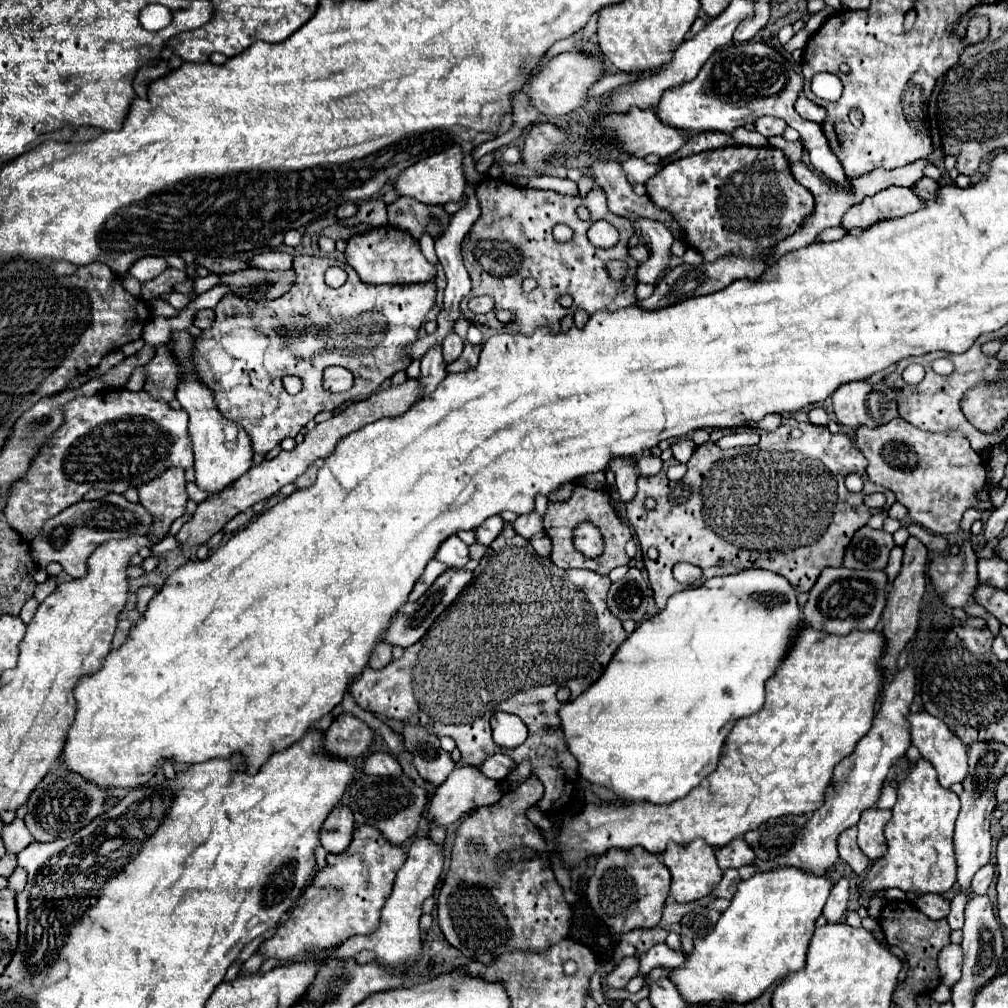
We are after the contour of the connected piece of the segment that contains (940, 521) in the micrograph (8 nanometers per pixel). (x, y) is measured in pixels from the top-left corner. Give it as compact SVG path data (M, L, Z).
M896 418L888 424L856 430L856 446L866 456L866 474L874 484L880 484L896 494L914 522L922 524L934 534L958 532L966 508L976 506L974 494L986 482L986 466L982 458L970 448L960 432L924 432L910 422Z

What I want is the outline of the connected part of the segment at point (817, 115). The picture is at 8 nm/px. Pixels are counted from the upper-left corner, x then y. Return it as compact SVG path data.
M800 96L796 100L796 112L800 116L804 116L804 120L812 120L812 122L818 122L818 124L822 124L824 118L826 118L824 108L818 106L818 104L814 104L814 102L810 102L806 96Z

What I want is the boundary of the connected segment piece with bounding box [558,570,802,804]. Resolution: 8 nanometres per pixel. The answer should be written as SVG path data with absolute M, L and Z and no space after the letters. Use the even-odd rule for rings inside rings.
M746 570L746 572L740 572L736 576L734 574L732 576L718 576L718 578L706 580L698 588L688 588L688 590L682 590L682 592L676 592L674 596L670 596L668 604L666 604L666 608L662 612L658 612L652 618L646 618L620 644L620 648L614 652L612 660L604 668L602 676L586 692L582 692L574 702L566 702L558 710L560 726L562 726L562 732L564 732L568 750L578 760L580 776L590 784L612 788L612 792L622 802L670 804L674 800L684 798L710 772L716 770L724 740L726 740L728 732L732 730L732 726L736 724L736 720L740 720L744 716L750 716L750 714L756 714L764 706L764 682L776 670L778 662L784 658L786 648L790 646L792 632L796 628L800 628L800 626L802 626L802 618L800 618L800 610L798 610L798 604L796 604L796 590L792 590L792 586L790 586L790 582L786 578L780 578L778 574L764 572L764 570ZM768 590L788 590L788 602L784 602L780 606L760 606L760 602L756 602L756 594L762 594L762 592L768 592Z

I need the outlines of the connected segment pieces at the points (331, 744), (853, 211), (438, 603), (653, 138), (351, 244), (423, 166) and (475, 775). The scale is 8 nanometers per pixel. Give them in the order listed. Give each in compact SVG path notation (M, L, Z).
M340 714L326 730L324 748L340 758L358 758L368 750L372 740L374 732L362 720L350 720L350 714Z
M888 186L880 190L878 194L864 198L862 204L852 206L844 218L842 226L846 230L852 228L868 228L878 220L886 218L900 218L904 214L916 212L926 206L926 200L916 194L914 188L904 188L904 186Z
M448 568L444 574L438 576L438 580L432 584L432 588L418 598L418 602L414 602L414 604L406 602L406 604L396 612L396 616L392 618L392 628L388 628L388 632L384 634L384 640L386 640L388 644L392 644L392 646L398 644L398 646L402 646L402 648L408 648L408 646L412 646L414 642L418 642L418 640L424 636L424 632L432 626L432 622L454 602L454 598L468 586L468 582L470 582L472 578L474 578L474 572L472 572L472 570L466 570L466 568L462 568L462 570Z
M632 108L624 114L610 114L604 118L604 122L600 124L600 130L604 130L610 138L618 138L618 142L622 144L622 148L626 152L630 152L636 158L646 158L648 154L658 154L660 158L666 158L670 154L674 154L676 150L680 150L688 140L688 134L684 130L678 130L674 126L664 124L654 108L642 110L642 108Z
M380 226L370 232L352 236L348 240L344 256L346 256L346 262L356 270L360 280L370 286L422 284L422 282L432 282L432 278L436 278L436 268L422 256L418 242L412 242L412 238L408 238L408 234L404 234L402 230L396 230L392 226Z
M456 144L444 152L432 154L424 158L422 162L416 162L400 172L400 176L394 182L394 190L400 196L416 198L424 204L446 204L446 202L458 202L464 194L466 178L462 172L462 148Z
M460 766L460 768L452 770L448 780L444 784L440 784L436 794L430 798L428 822L438 824L438 826L450 826L452 822L460 820L466 812L480 808L480 806L492 806L500 798L502 798L502 790L500 790L500 784L496 780L484 778L484 774L480 774L478 768L474 768L474 766Z

